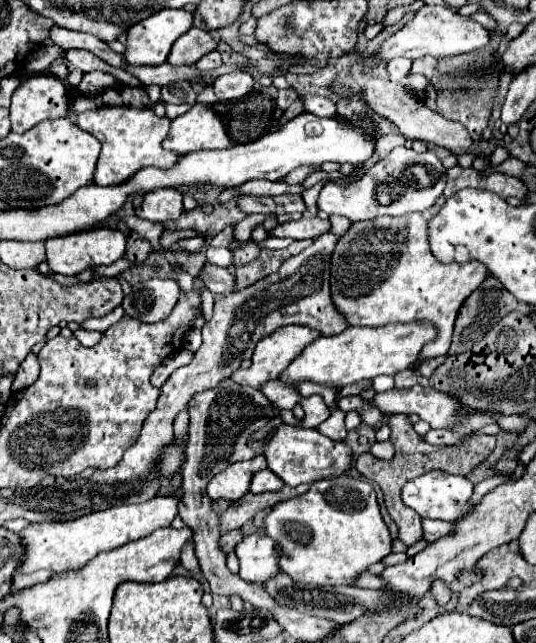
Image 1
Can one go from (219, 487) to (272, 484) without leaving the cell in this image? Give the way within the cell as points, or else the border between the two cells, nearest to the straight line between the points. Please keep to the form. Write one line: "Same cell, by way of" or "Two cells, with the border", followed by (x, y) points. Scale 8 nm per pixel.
Two cells, with the border (250, 492), (250, 484), (251, 479), (253, 479), (253, 475), (256, 475), (257, 471), (263, 471), (263, 469), (268, 468)

